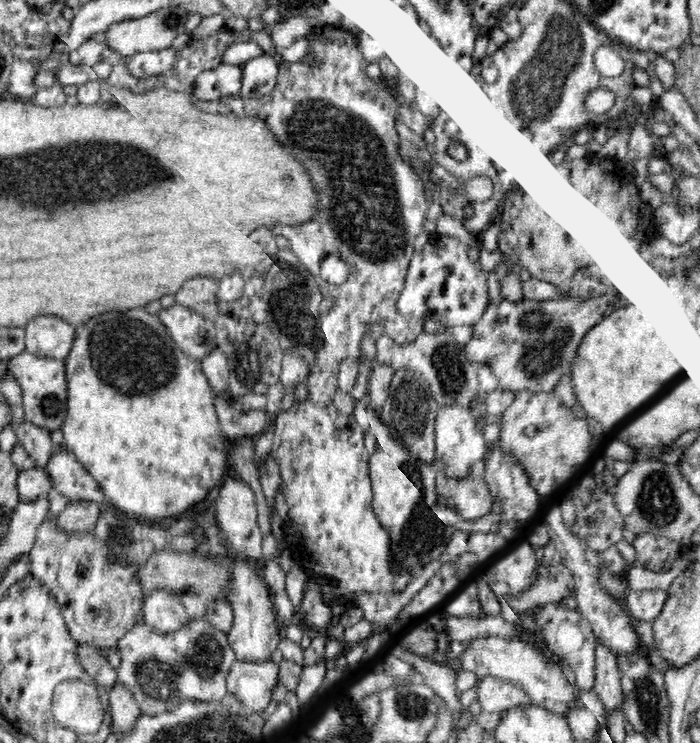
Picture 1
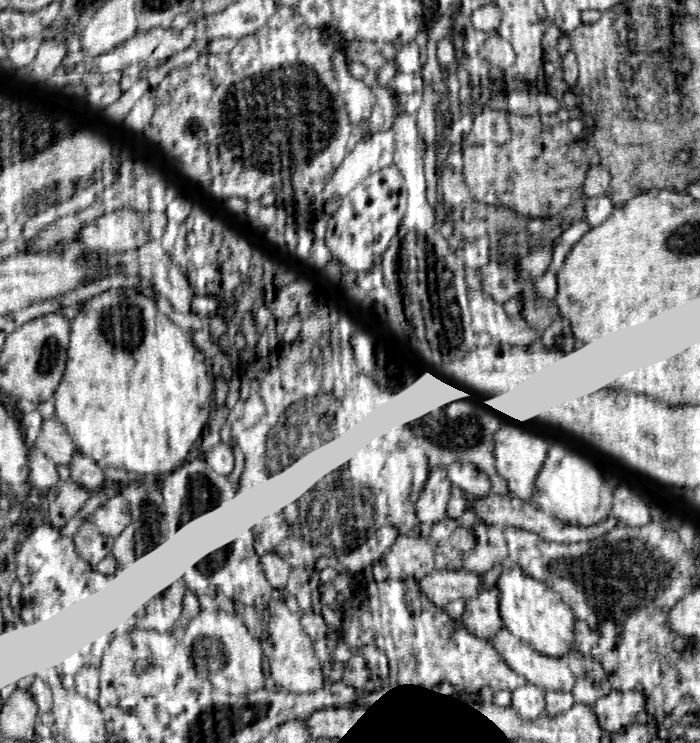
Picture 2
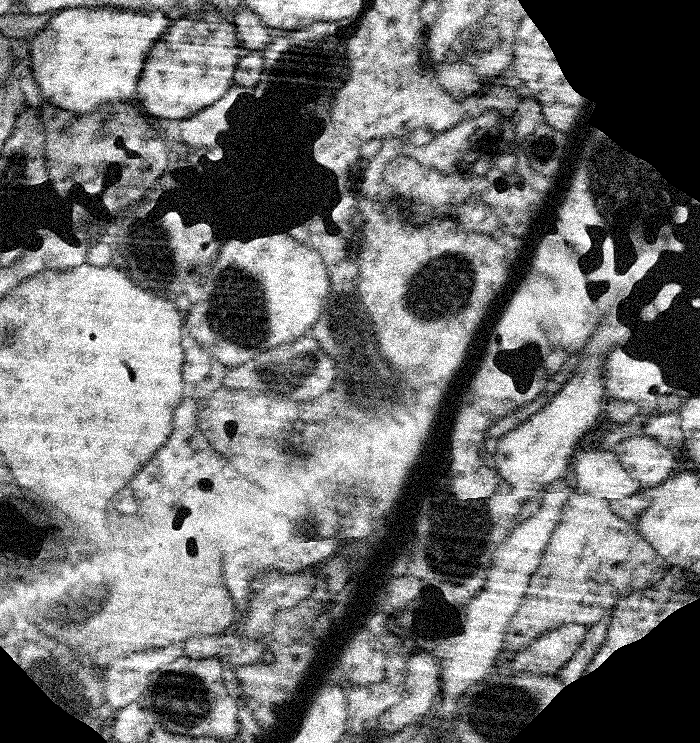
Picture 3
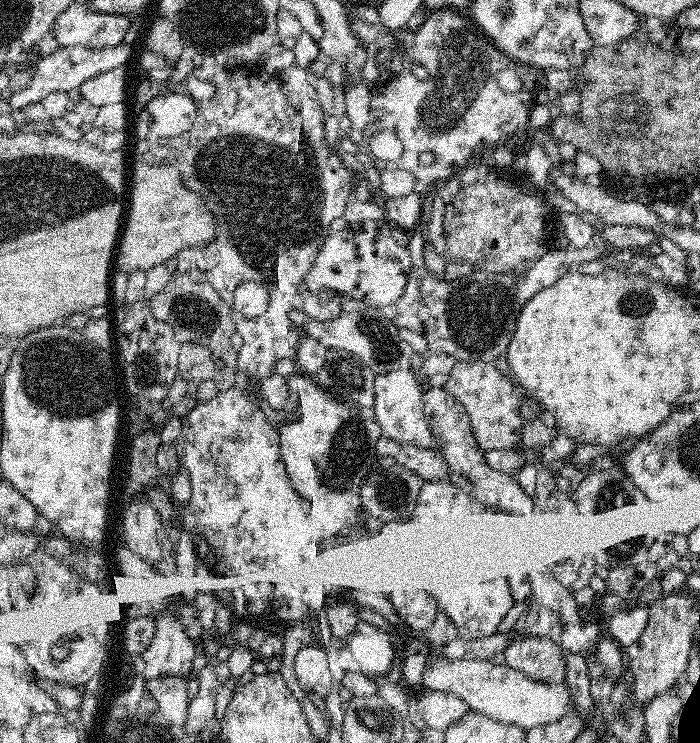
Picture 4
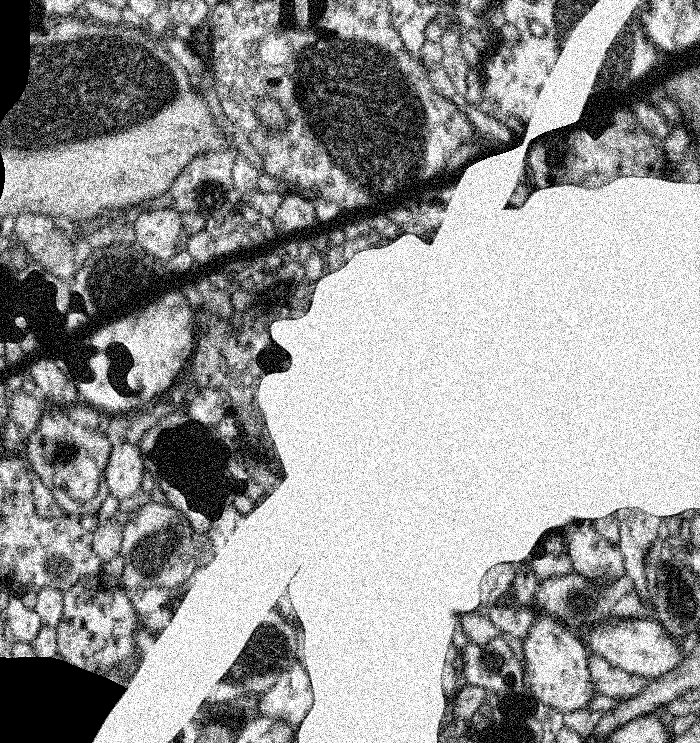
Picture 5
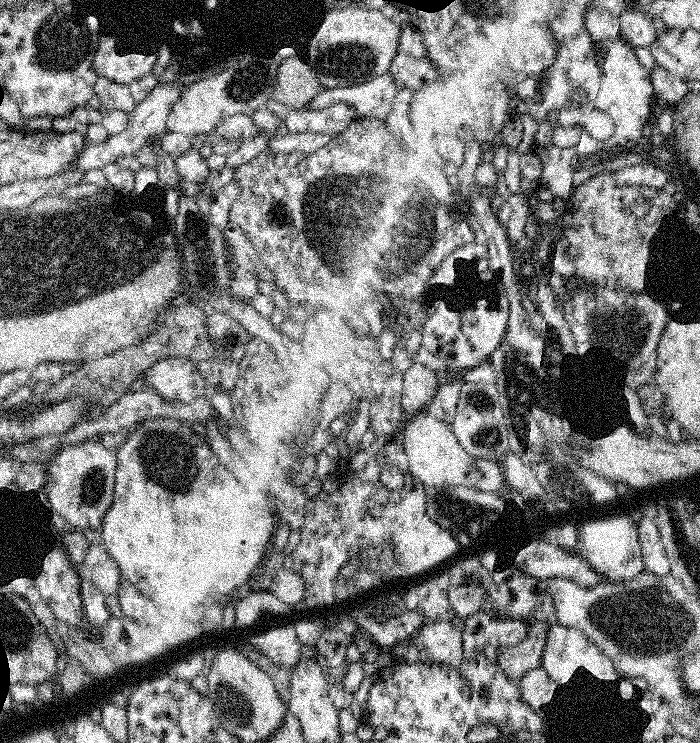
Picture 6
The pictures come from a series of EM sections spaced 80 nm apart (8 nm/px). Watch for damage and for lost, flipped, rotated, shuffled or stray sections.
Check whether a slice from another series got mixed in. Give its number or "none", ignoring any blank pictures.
3

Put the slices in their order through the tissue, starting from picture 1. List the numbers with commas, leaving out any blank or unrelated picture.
1, 4, 5, 6, 2

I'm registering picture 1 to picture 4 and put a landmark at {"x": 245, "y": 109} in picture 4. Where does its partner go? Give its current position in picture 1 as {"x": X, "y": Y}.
{"x": 324, "y": 73}

